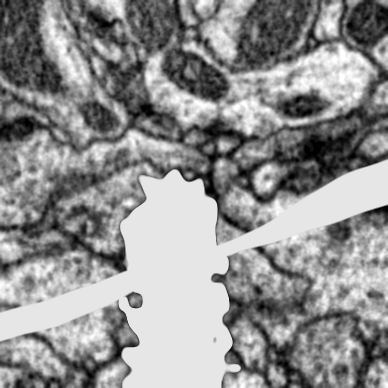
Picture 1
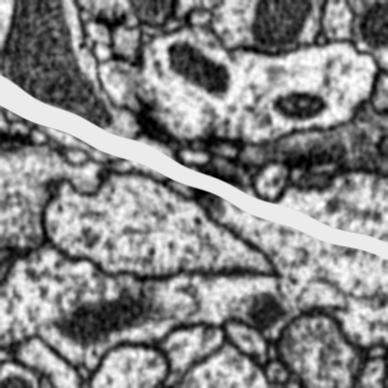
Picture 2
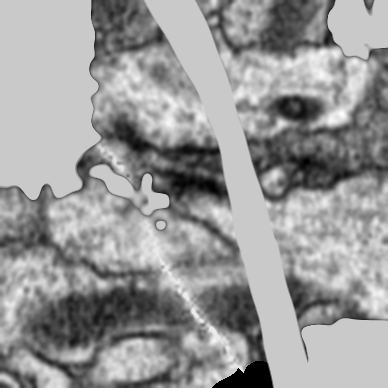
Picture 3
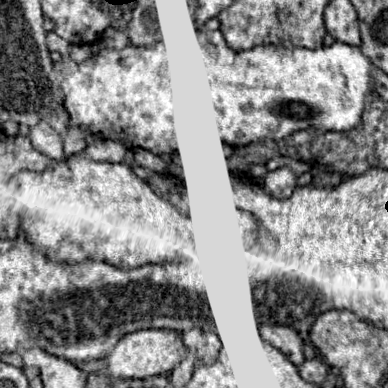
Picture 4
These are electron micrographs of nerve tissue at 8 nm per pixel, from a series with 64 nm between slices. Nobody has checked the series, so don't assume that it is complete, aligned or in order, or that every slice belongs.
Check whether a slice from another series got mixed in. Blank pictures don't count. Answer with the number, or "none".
none

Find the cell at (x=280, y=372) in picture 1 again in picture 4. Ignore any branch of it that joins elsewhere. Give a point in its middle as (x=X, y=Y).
(x=313, y=370)

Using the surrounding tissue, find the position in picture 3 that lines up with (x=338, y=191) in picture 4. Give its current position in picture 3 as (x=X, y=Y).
(x=335, y=188)

